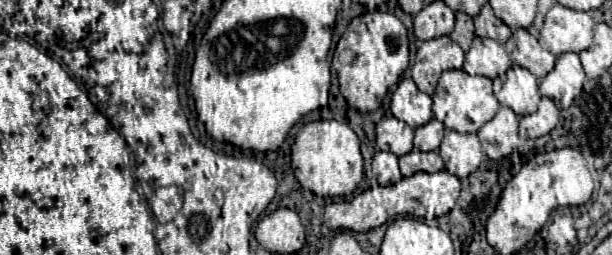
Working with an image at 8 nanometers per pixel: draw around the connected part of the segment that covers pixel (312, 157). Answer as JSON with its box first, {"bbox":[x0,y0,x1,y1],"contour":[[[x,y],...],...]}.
{"bbox":[292,120,364,196],"contour":[[[314,120],[304,124],[292,144],[292,168],[298,182],[318,196],[348,196],[364,176],[360,140],[354,130],[336,120]]]}

